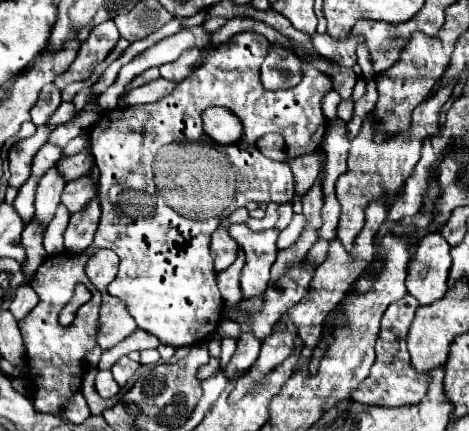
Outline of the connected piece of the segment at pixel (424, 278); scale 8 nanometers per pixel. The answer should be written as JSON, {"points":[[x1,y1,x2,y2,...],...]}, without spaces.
{"points":[[429,232,421,238,417,254,409,262,407,292,417,298,419,304,433,304,447,292,447,276,451,266,449,244,441,232]]}

